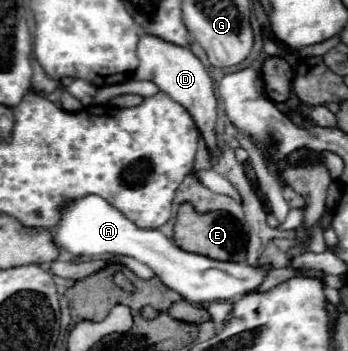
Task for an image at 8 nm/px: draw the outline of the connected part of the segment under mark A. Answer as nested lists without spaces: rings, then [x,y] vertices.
[[[87,195],[69,203],[63,209],[61,221],[51,229],[53,239],[59,247],[71,251],[73,255],[127,255],[137,261],[149,265],[155,275],[173,291],[177,291],[189,303],[207,303],[217,299],[239,299],[251,291],[255,291],[265,275],[273,269],[267,265],[249,265],[235,261],[215,261],[205,255],[181,251],[169,237],[165,237],[159,229],[139,229],[135,227],[121,211],[111,207],[99,195]]]

